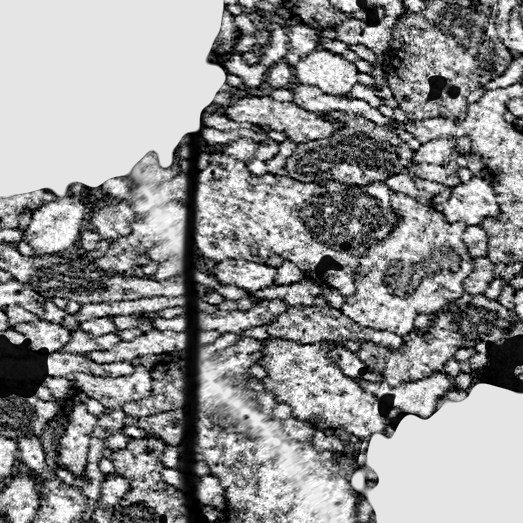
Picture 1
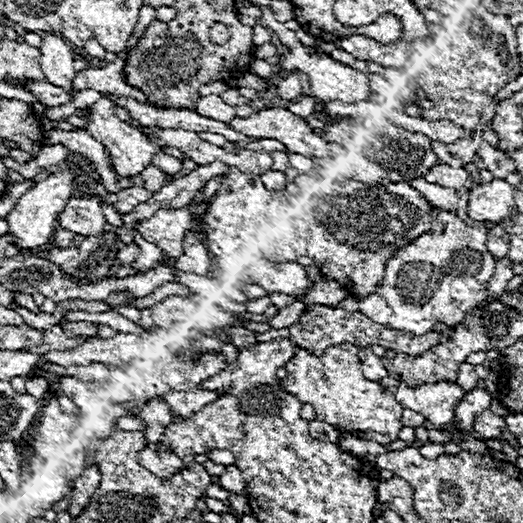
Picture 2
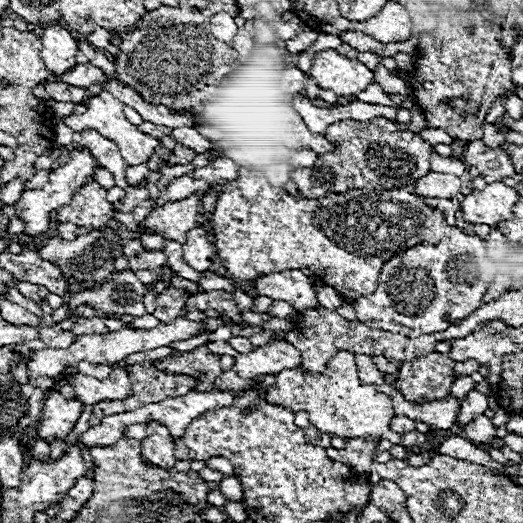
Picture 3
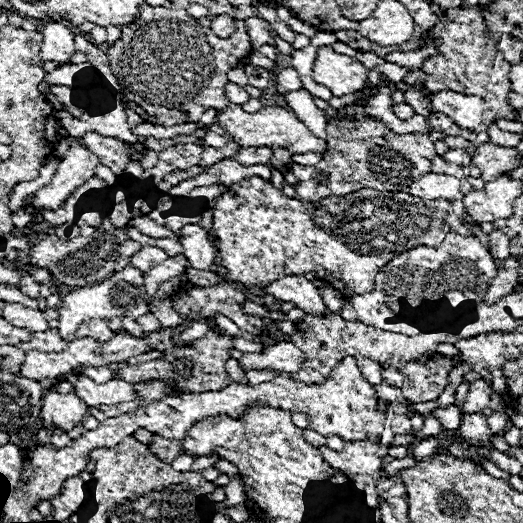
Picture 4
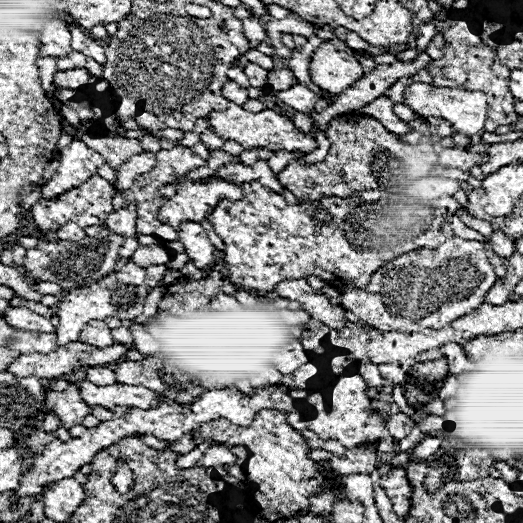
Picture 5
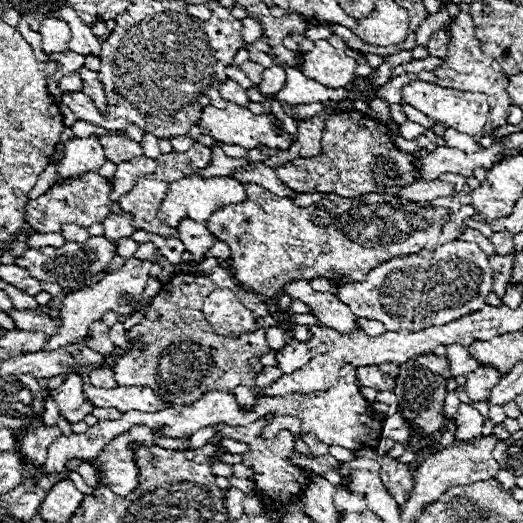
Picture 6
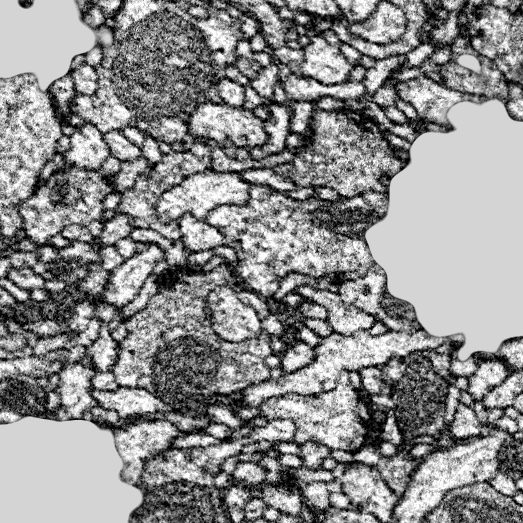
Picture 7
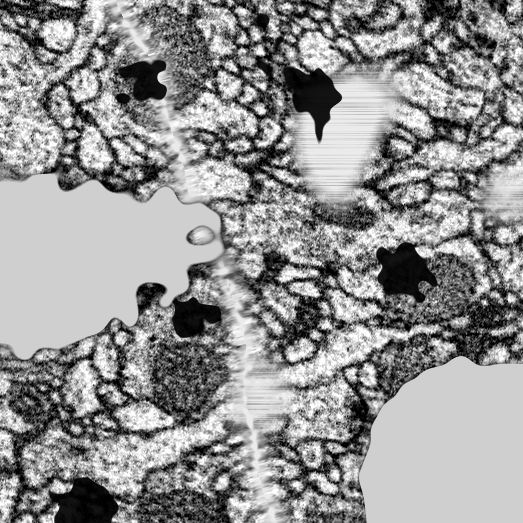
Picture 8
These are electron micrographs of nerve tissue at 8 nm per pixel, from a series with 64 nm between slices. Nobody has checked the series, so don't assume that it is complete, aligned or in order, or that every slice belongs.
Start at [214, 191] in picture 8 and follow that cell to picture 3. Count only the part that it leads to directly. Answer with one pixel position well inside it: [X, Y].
[174, 220]

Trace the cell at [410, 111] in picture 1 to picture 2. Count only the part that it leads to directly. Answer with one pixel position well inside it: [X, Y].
[466, 56]

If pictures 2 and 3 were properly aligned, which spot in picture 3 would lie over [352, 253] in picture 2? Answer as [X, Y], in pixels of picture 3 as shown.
[347, 259]

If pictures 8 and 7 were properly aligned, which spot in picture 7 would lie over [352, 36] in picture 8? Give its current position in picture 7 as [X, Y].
[354, 44]

